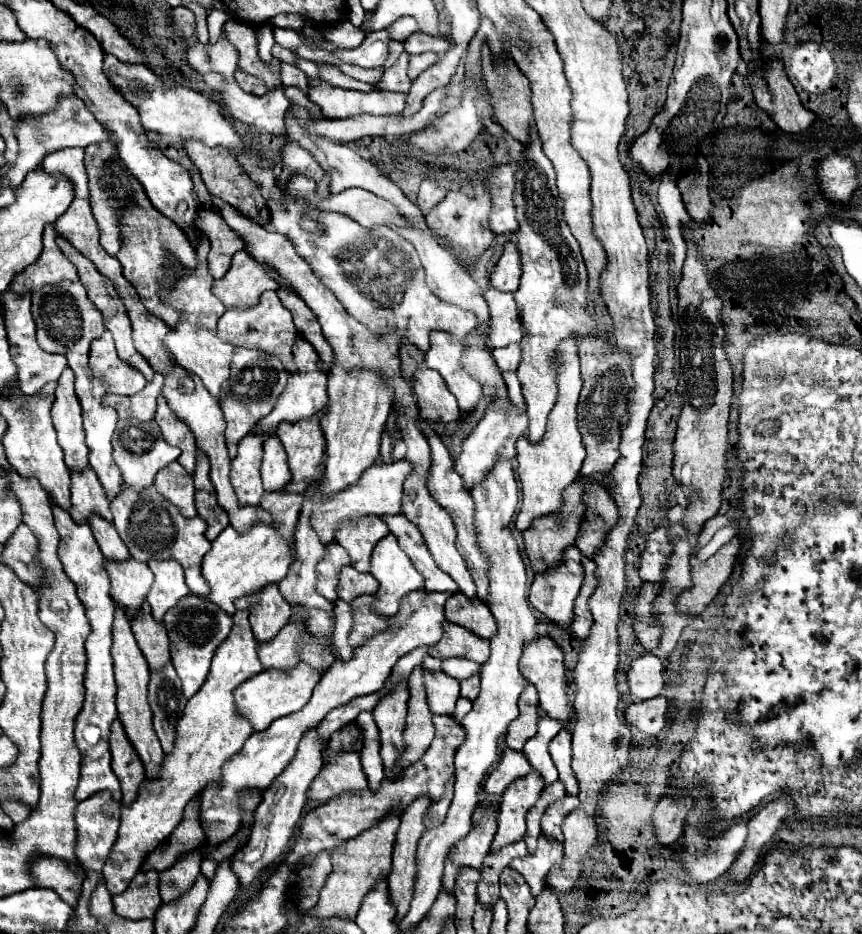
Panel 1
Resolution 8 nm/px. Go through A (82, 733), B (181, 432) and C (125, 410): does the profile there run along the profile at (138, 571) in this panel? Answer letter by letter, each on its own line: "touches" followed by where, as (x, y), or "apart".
A: touches (110, 583)
B: apart
C: apart

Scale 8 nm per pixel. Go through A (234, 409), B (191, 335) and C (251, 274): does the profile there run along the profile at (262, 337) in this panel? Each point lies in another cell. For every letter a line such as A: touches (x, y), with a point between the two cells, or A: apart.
A: touches (267, 352)
B: touches (218, 332)
C: touches (255, 303)

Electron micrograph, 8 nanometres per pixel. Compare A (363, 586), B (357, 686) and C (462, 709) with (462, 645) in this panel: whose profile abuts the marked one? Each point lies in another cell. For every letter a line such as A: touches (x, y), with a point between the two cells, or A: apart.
A: apart
B: touches (441, 635)
C: apart

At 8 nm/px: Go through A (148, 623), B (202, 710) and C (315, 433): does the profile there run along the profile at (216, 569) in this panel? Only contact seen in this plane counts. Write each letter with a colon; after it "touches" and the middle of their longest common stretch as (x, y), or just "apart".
A: apart
B: touches (239, 597)
C: touches (291, 492)

